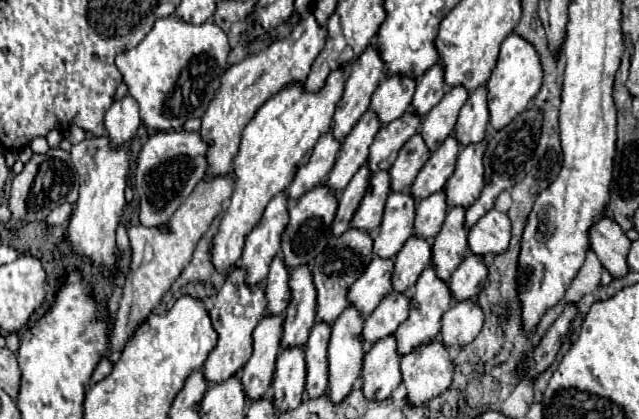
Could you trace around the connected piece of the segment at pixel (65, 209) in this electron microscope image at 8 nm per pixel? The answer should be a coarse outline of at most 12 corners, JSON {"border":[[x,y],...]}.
{"border":[[57,206],[47,218],[49,226],[61,226],[69,220],[73,206]]}

